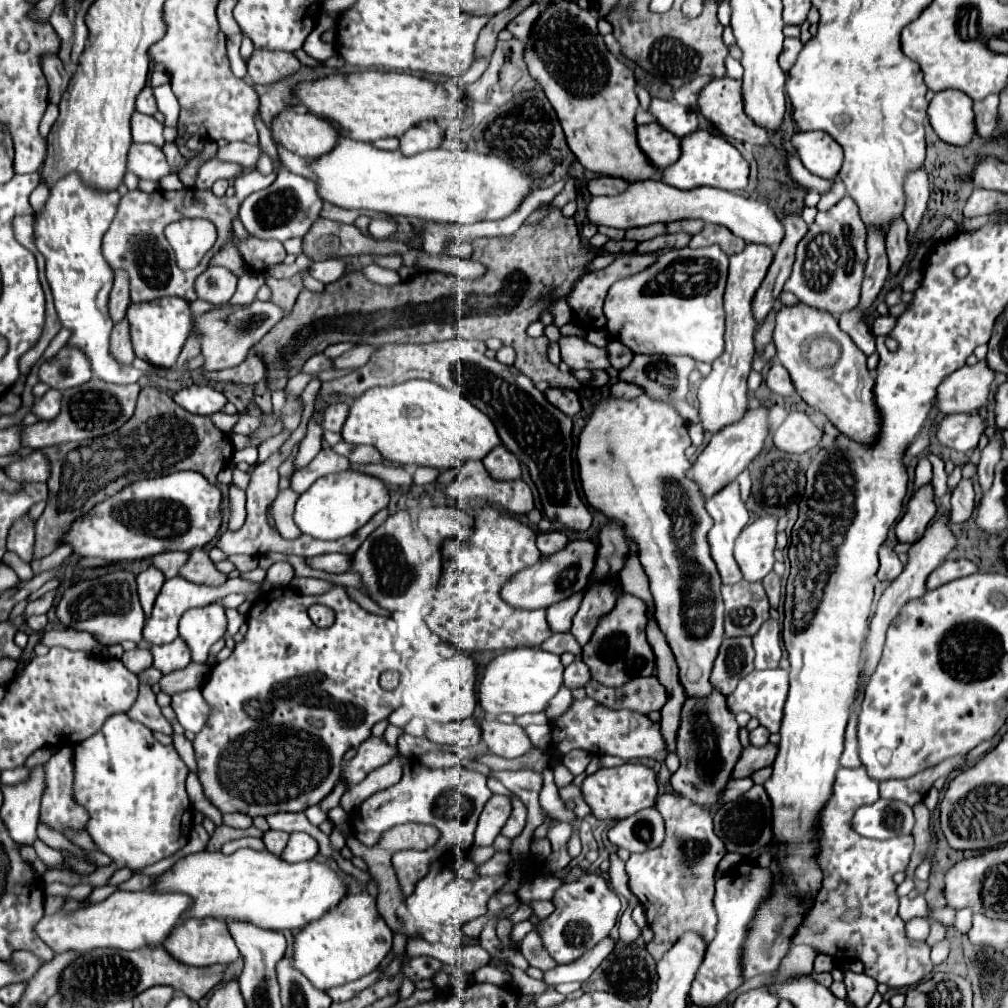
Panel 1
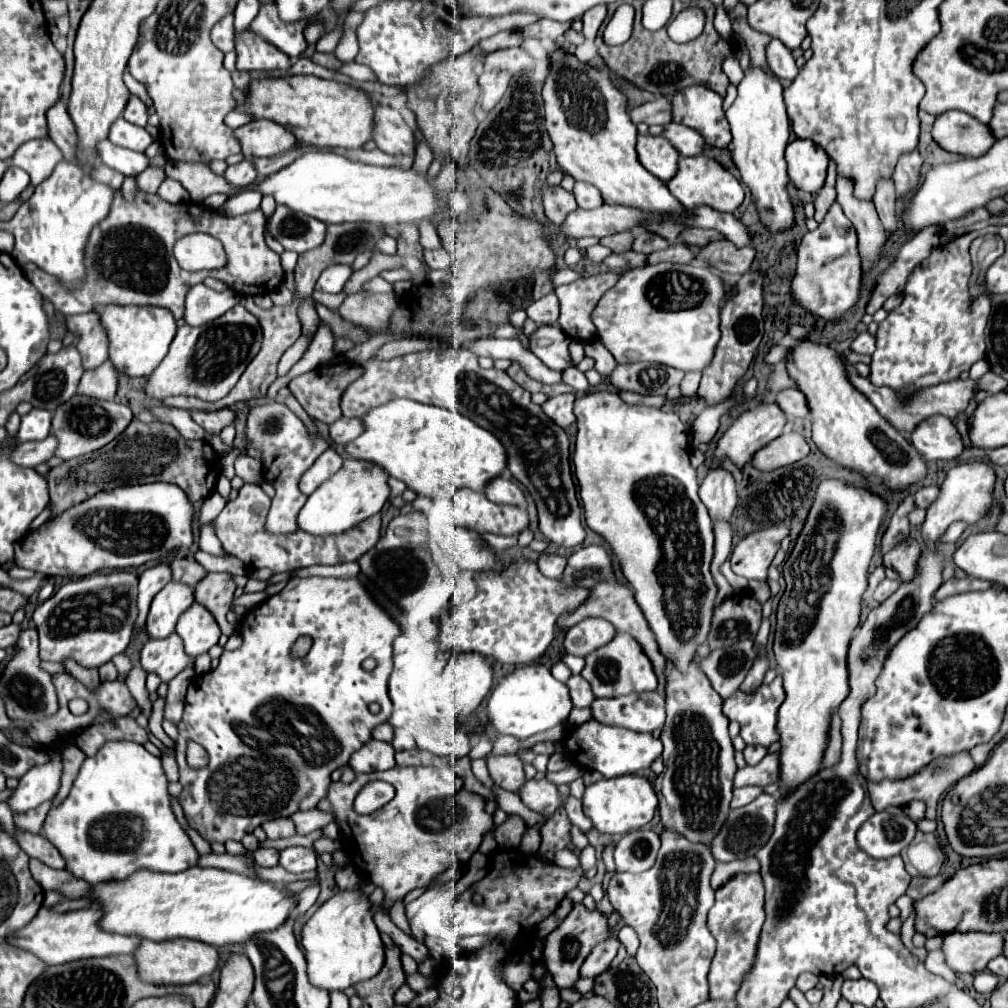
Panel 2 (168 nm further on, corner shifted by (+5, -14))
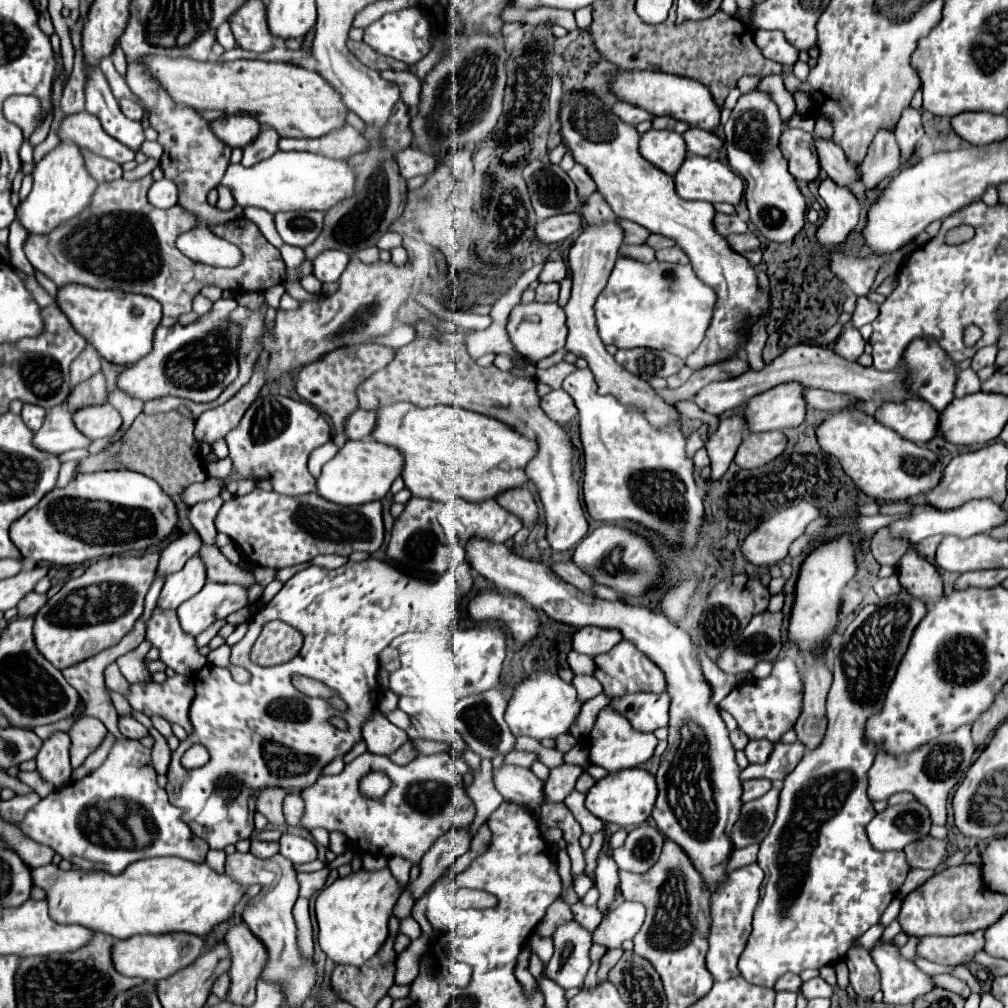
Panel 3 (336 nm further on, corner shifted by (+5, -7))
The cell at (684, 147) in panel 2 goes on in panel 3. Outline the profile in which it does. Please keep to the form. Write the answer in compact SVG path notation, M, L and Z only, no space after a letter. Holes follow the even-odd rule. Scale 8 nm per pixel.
M700 128L688 130L684 134L684 140L686 140L688 152L698 154L698 156L716 156L724 146L724 142L714 132L706 132Z

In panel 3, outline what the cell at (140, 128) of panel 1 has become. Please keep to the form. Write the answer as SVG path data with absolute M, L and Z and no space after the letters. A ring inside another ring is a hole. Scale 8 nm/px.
M90 68L86 70L86 86L84 86L84 96L86 96L86 112L94 114L100 118L104 130L126 144L130 150L138 152L144 138L144 128L140 122L132 122L122 114L118 108L118 100L114 98L108 80L104 78L100 68Z

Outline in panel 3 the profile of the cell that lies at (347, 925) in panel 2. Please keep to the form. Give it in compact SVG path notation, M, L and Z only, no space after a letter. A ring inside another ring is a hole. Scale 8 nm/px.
M388 868L364 870L338 878L334 884L326 886L316 898L316 918L318 918L318 940L320 948L336 964L364 964L388 938L388 920L392 910L404 892L404 886L390 874Z

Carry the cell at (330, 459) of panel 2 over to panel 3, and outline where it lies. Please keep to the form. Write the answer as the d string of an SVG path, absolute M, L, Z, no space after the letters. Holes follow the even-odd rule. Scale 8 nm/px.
M326 442L324 446L316 448L316 450L310 454L310 460L308 460L308 470L310 470L310 474L312 474L314 478L318 478L320 472L322 472L322 466L324 466L330 458L334 458L336 452L338 452L338 448L336 448L334 442Z

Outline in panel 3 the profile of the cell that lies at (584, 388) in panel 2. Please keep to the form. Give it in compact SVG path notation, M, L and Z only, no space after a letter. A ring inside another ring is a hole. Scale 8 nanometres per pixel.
M558 362L558 364L550 366L548 370L536 370L536 380L546 382L546 384L548 384L548 386L552 386L552 388L560 388L560 386L562 386L562 382L564 382L564 378L566 378L572 370L576 370L576 366L574 366L574 364Z

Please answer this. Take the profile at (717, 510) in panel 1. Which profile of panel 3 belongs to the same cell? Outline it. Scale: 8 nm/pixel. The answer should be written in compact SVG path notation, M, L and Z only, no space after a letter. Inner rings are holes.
M742 414L720 420L718 428L708 436L706 450L712 460L712 478L718 480L734 460L734 452L738 448L738 442L742 442L744 432L748 432L748 422Z

